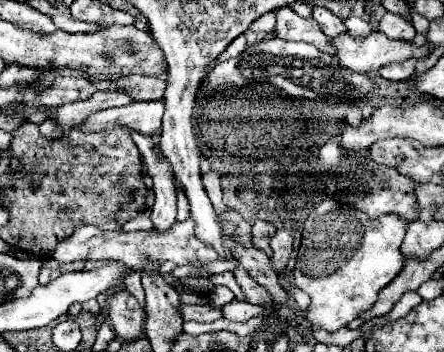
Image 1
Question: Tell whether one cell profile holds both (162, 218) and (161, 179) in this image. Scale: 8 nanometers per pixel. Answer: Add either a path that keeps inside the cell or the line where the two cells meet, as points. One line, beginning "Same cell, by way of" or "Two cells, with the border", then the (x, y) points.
Same cell, by way of (168, 206)

